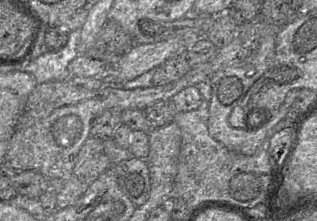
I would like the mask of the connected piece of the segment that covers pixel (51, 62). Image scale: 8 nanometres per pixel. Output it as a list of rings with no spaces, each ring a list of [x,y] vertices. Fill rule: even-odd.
[[[80,30],[68,32],[67,44],[58,51],[46,51],[23,69],[30,72],[37,82],[66,81],[70,76],[69,65],[79,55]]]

